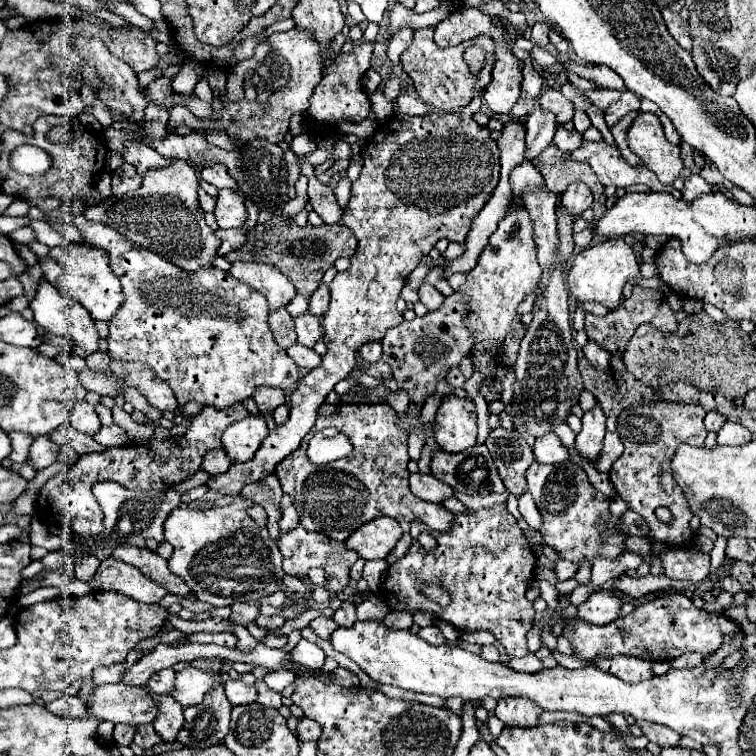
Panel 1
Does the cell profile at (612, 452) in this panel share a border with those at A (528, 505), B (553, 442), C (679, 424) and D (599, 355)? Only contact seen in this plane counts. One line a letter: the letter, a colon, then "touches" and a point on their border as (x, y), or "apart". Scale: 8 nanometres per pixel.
A: apart
B: apart
C: touches (621, 452)
D: apart

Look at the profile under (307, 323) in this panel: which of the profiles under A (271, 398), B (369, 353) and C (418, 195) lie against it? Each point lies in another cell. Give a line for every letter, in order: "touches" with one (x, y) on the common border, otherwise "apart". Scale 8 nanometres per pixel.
A: apart
B: apart
C: touches (321, 327)

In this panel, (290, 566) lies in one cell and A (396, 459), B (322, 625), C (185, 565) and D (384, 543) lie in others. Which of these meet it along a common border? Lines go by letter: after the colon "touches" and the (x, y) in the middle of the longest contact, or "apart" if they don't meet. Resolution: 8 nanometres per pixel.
A: touches (321, 533)
B: apart
C: touches (281, 555)
D: touches (351, 549)

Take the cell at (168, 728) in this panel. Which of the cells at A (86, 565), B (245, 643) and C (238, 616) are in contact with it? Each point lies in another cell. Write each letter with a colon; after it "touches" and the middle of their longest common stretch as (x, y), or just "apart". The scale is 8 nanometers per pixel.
A: apart
B: apart
C: apart

